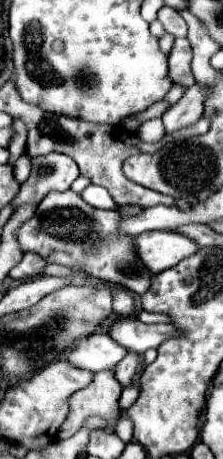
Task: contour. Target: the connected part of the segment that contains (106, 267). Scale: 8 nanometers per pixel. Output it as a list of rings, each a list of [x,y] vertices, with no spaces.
[[[73,190],[49,192],[37,208],[37,216],[17,230],[17,240],[25,252],[33,250],[53,264],[77,266],[91,278],[121,284],[143,296],[149,290],[151,272],[137,260],[133,236],[123,236],[119,230],[119,218],[119,210],[97,210]]]

